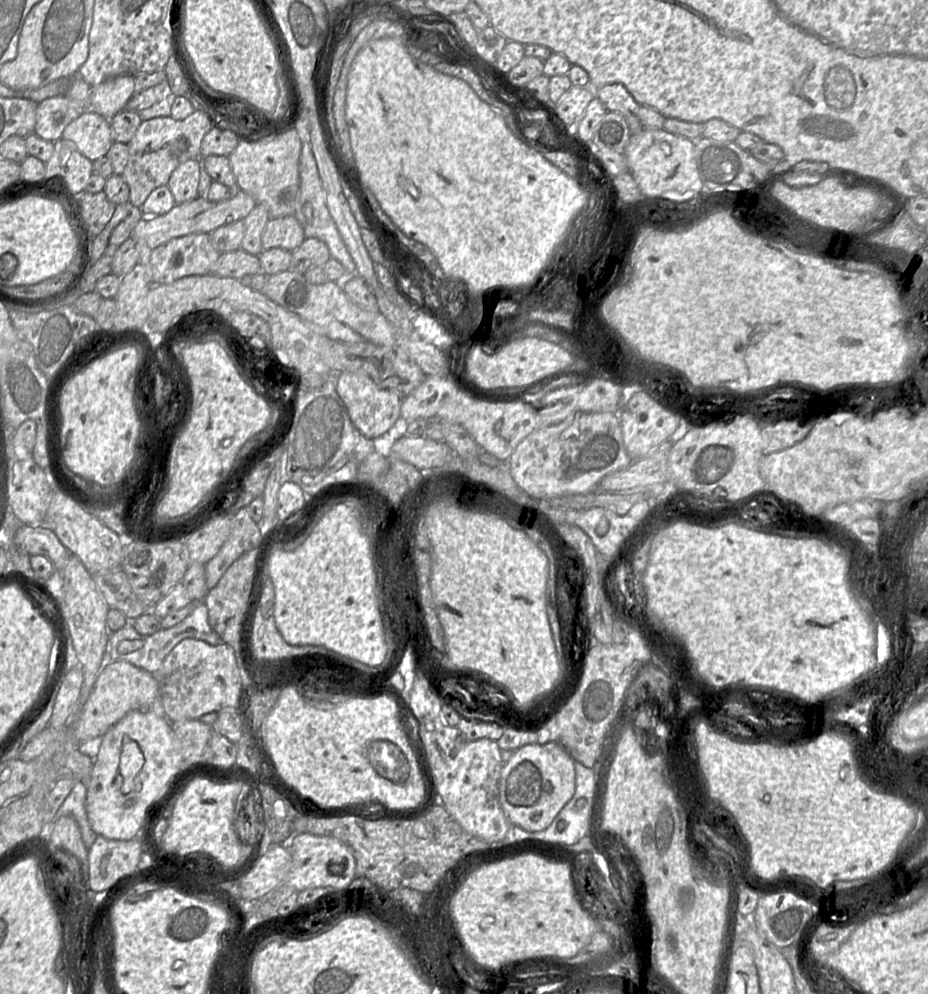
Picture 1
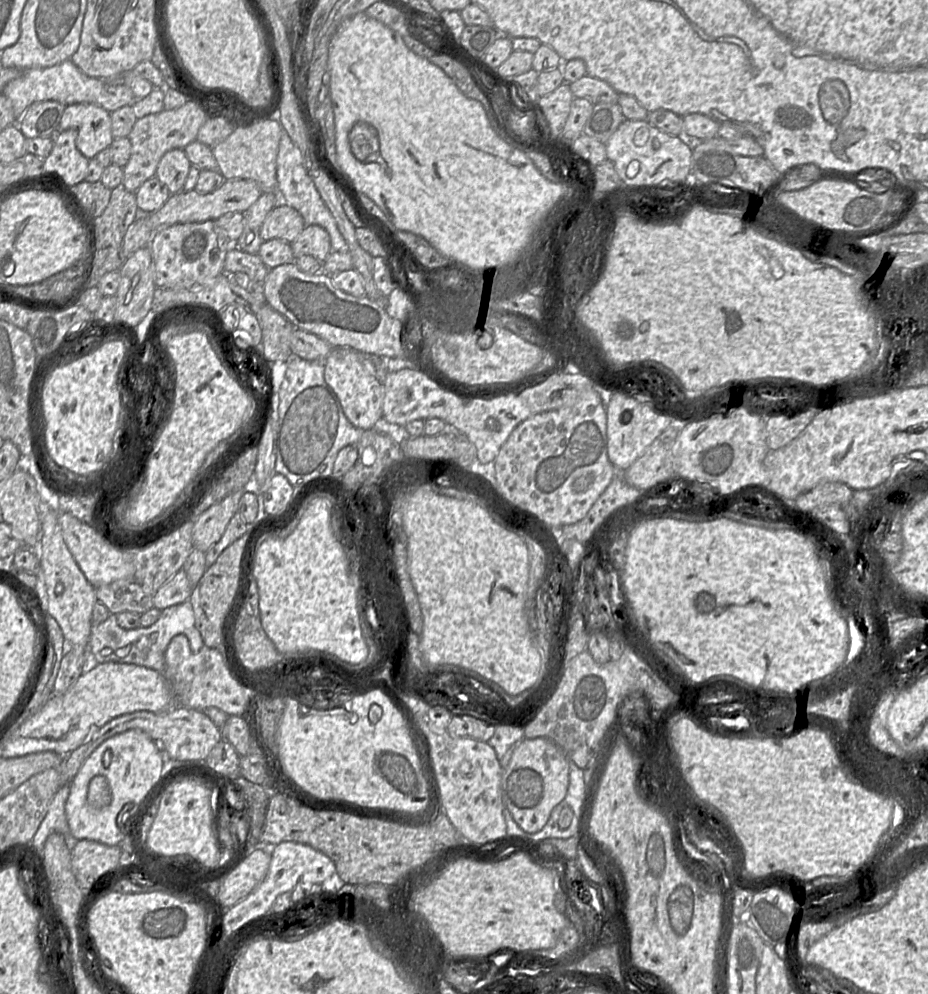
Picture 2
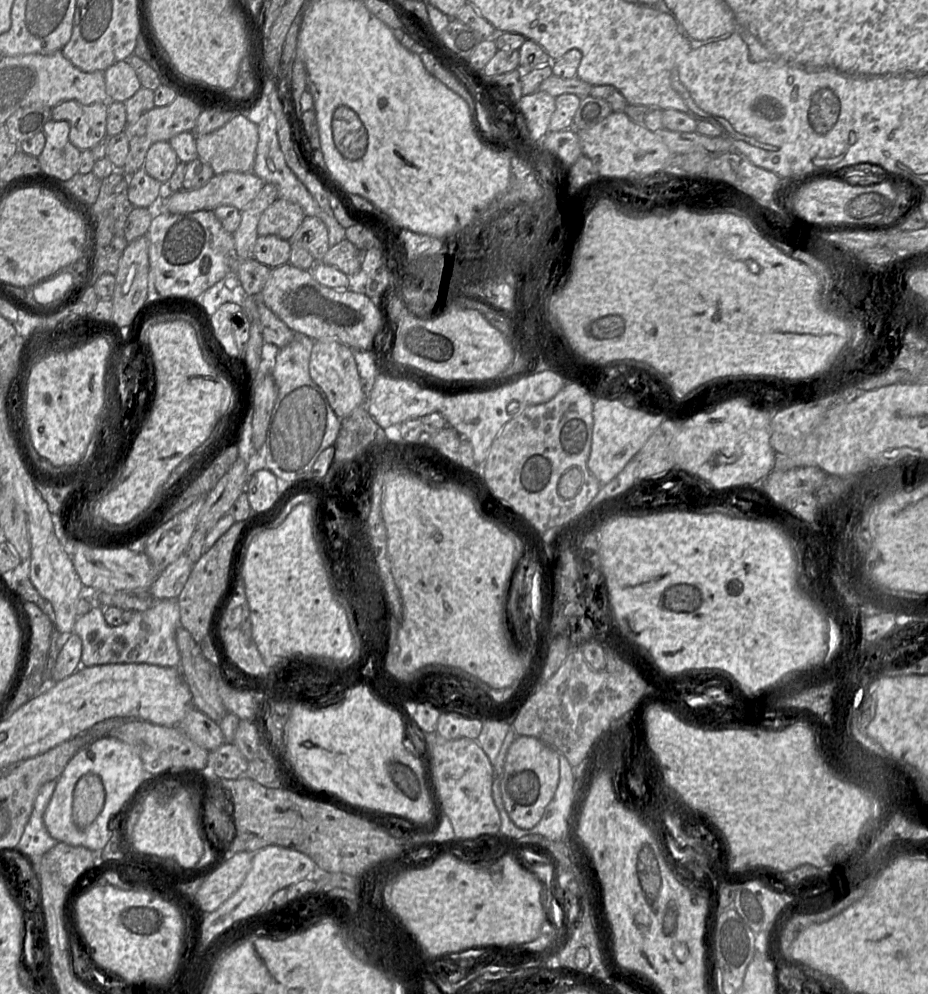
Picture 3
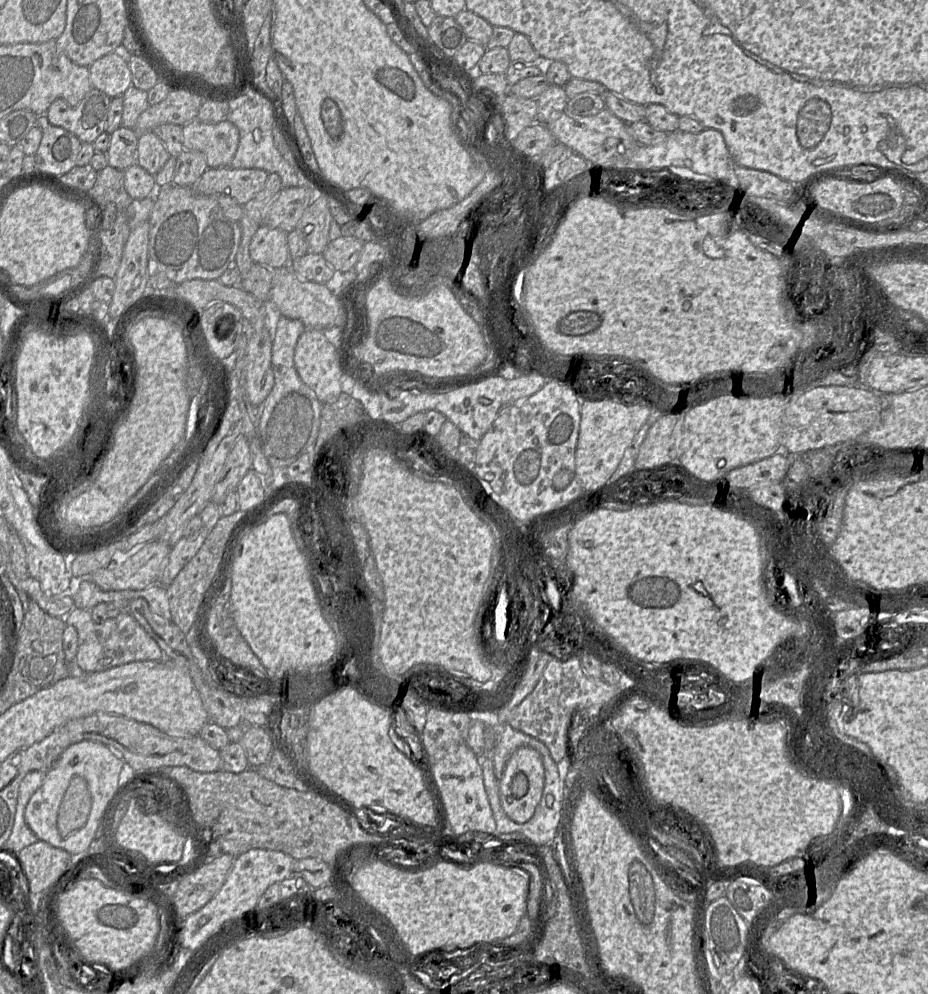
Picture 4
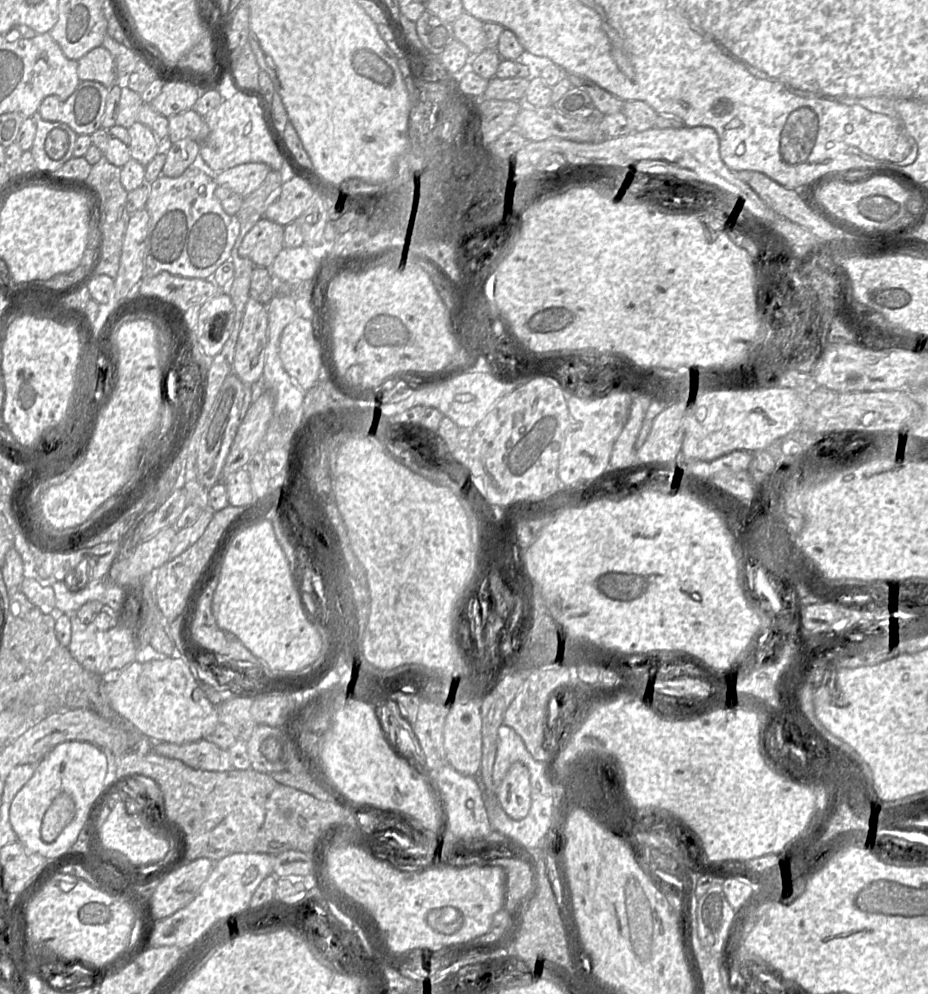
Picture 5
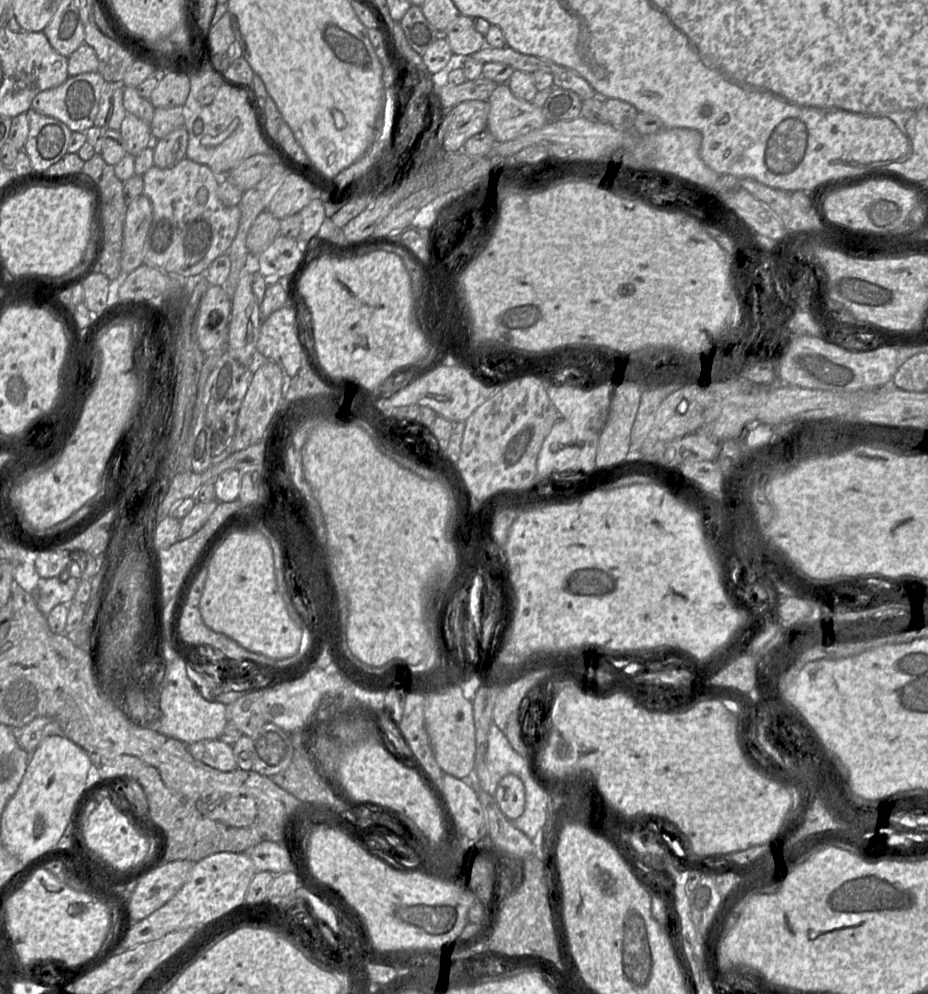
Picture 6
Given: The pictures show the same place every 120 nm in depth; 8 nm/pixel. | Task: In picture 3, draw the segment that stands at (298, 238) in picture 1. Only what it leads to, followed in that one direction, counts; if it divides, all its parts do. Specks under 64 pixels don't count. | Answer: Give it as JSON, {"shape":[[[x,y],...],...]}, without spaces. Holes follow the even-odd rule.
{"shape":[[[278,197],[262,213],[257,232],[259,236],[275,235],[289,240],[305,218],[301,206]]]}

